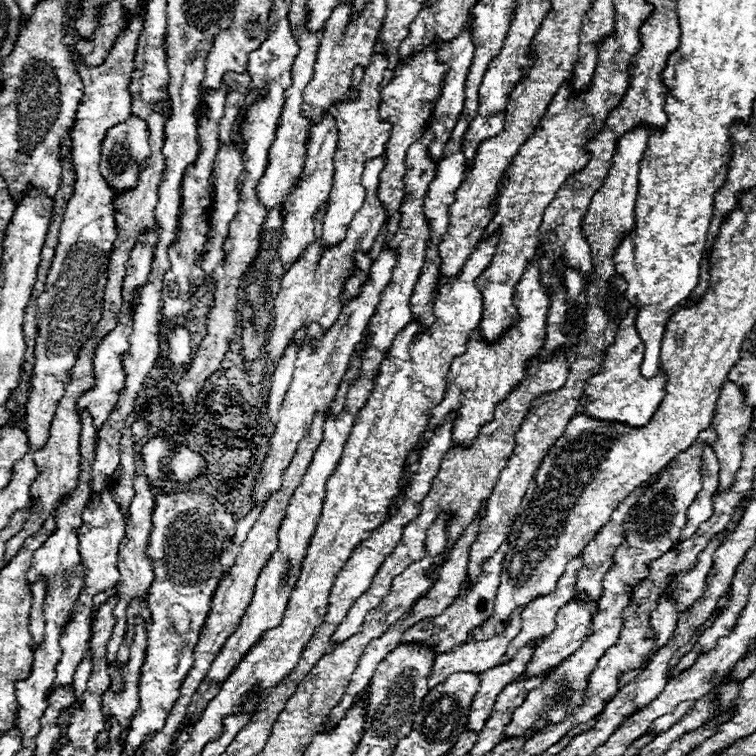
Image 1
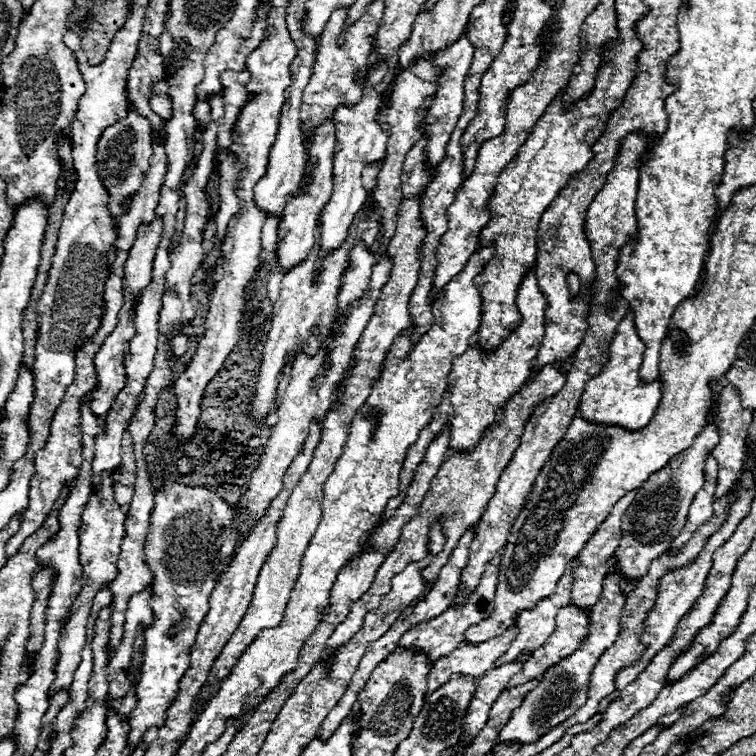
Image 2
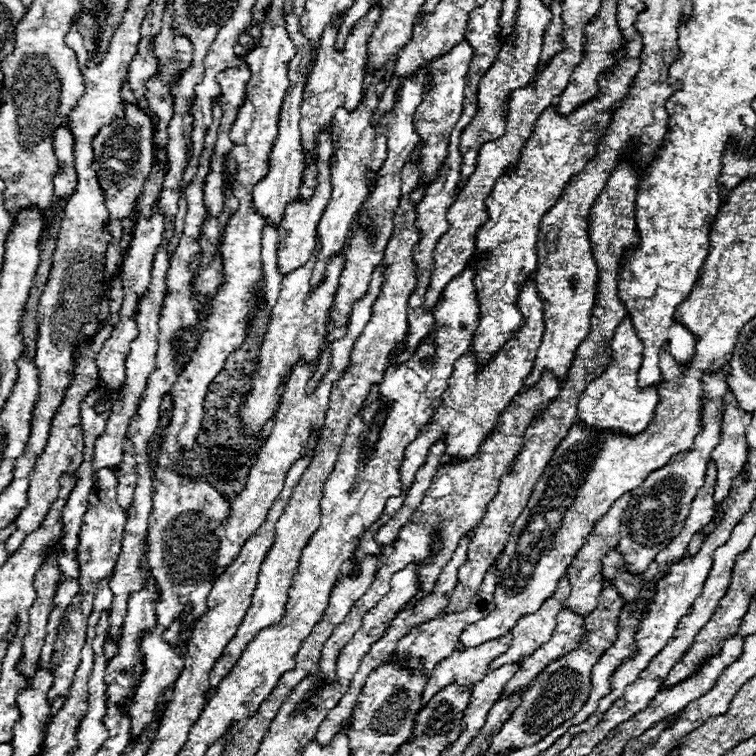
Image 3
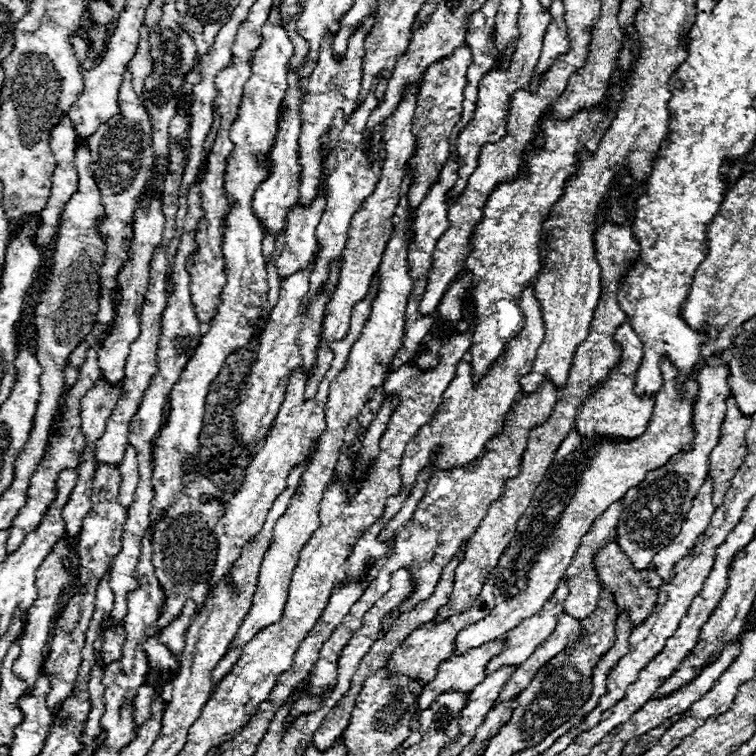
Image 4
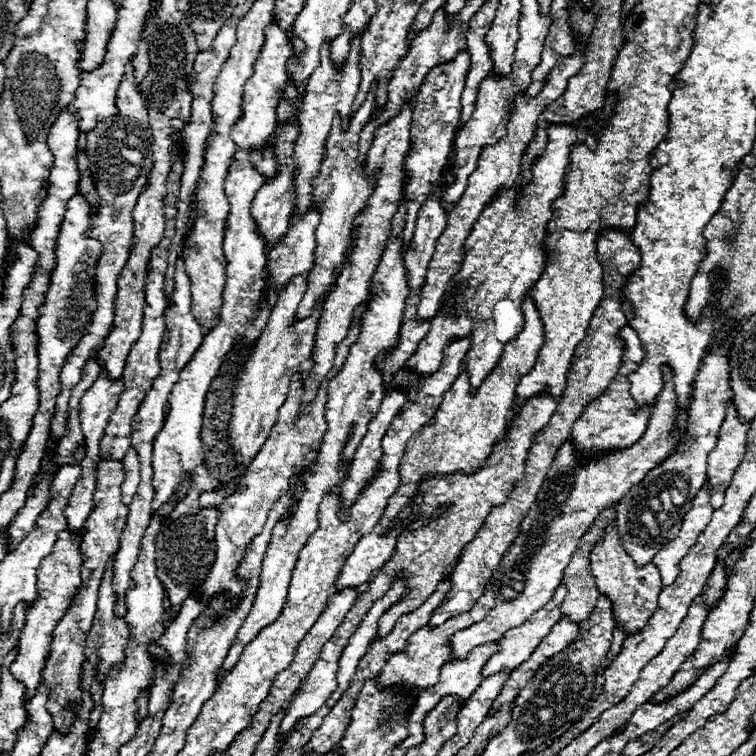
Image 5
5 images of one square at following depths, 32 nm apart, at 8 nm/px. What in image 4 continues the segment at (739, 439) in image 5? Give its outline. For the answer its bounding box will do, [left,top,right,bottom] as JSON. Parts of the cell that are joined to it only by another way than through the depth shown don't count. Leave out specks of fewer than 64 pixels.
[710,396,750,506]

